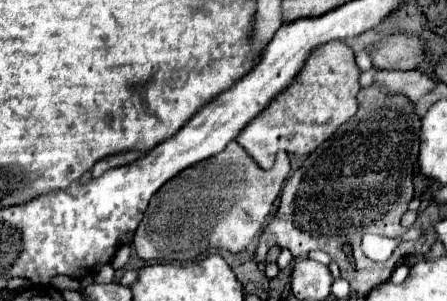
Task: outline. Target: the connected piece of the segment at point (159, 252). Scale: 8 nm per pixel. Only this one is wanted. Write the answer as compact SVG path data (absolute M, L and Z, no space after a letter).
M230 141L222 153L184 169L156 191L136 229L132 249L140 259L162 259L164 263L192 261L216 249L238 253L262 229L288 171L290 159L286 151L278 151L274 167L264 171L236 141Z

